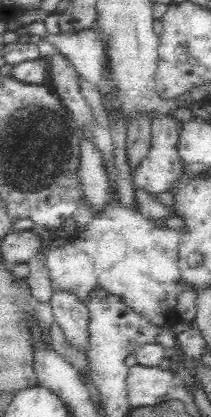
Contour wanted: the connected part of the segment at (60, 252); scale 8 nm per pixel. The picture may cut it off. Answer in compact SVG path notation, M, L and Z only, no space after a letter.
M116 203L110 205L102 217L90 220L86 231L76 238L70 238L64 246L52 247L48 268L53 286L74 290L80 298L98 283L106 286L112 293L122 296L123 302L129 305L138 315L143 317L150 325L156 327L174 326L177 321L176 305L178 299L189 287L180 279L178 271L177 231L162 224L162 219L146 219L140 212L132 213L122 209Z

